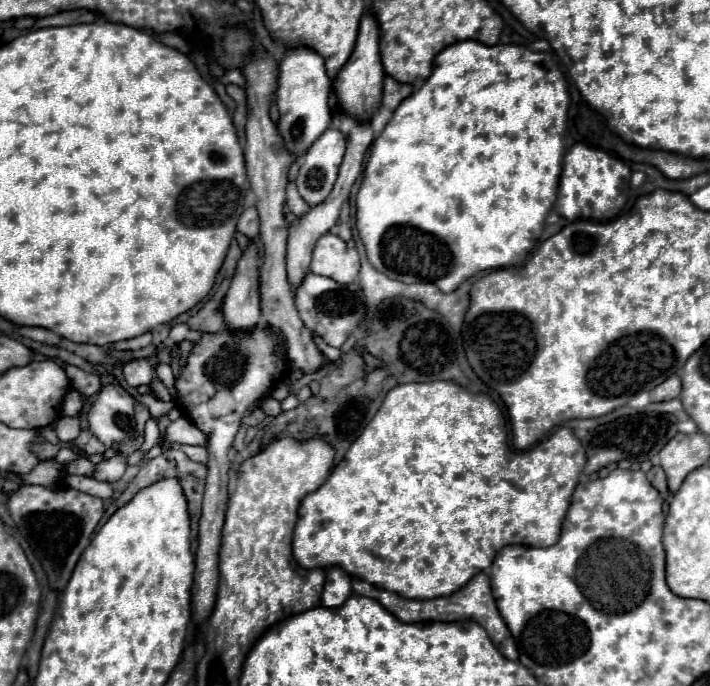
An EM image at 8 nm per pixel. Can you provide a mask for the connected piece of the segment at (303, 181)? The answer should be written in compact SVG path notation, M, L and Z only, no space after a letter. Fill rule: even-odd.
M328 128L306 152L296 178L300 196L316 206L330 194L334 180L338 176L340 162L346 150L346 136L340 130Z

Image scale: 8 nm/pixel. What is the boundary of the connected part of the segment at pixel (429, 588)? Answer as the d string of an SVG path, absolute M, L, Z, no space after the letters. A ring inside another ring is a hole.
M448 380L398 384L386 394L376 416L368 422L368 426L362 430L358 440L354 440L344 460L332 470L328 480L318 490L302 498L300 508L298 508L298 522L294 528L294 542L292 542L294 558L302 568L308 568L308 570L340 566L348 574L358 576L380 588L390 588L390 592L398 592L404 598L428 600L434 596L448 596L450 592L456 592L458 588L462 588L462 584L466 584L474 574L486 570L492 564L496 552L508 544L524 544L524 546L556 544L560 536L562 520L570 506L570 498L578 484L584 464L586 464L584 446L574 436L574 432L566 426L558 428L550 438L542 440L534 448L524 450L524 452L514 452L514 448L508 444L508 438L506 438L504 414L500 406L488 394L484 394L484 400L482 400L470 390L464 390L456 382L448 382Z

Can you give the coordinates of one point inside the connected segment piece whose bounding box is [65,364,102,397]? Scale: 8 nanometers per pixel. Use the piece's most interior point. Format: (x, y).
(87, 384)

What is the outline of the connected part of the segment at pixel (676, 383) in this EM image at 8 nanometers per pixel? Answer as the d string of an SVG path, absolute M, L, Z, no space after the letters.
M674 374L670 378L666 378L662 384L658 384L656 388L650 390L652 402L662 402L662 400L672 400L678 398L680 394L680 378Z

